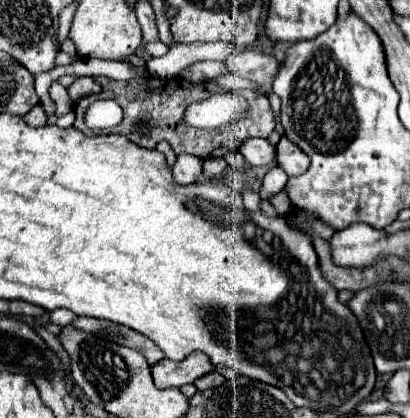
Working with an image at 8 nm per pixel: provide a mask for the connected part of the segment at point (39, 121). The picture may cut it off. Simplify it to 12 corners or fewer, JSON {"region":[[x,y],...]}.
{"region":[[36,106],[24,116],[28,126],[44,126],[46,114]]}

